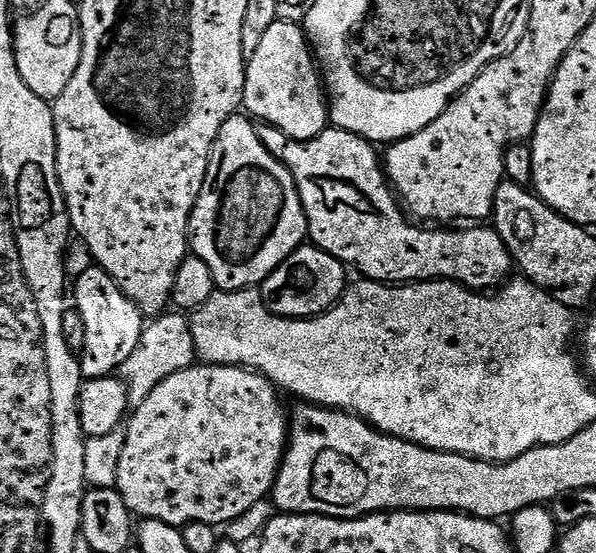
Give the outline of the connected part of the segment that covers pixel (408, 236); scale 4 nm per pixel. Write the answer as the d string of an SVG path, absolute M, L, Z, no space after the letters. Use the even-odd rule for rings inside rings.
M266 124L256 125L255 131L261 140L261 144L265 144L265 148L269 151L278 162L284 162L289 168L289 172L293 176L293 180L297 184L297 192L301 196L301 204L305 208L305 216L307 217L307 236L314 245L320 246L325 252L329 252L329 256L333 256L337 260L341 260L344 266L355 270L356 275L362 276L364 279L372 282L385 282L388 284L410 284L413 282L434 282L442 280L444 282L456 282L459 286L466 286L468 290L476 292L491 292L508 281L513 274L513 263L509 248L505 248L505 240L501 240L501 236L487 224L471 224L466 228L427 228L431 230L422 230L422 225L416 224L405 213L404 207L401 205L400 199L397 197L392 185L387 180L387 171L384 163L381 161L379 154L374 145L368 142L366 138L362 138L359 134L351 134L347 130L338 128L328 128L321 131L316 138L308 142L292 142L289 136L285 136L285 132L281 132L277 128Z

